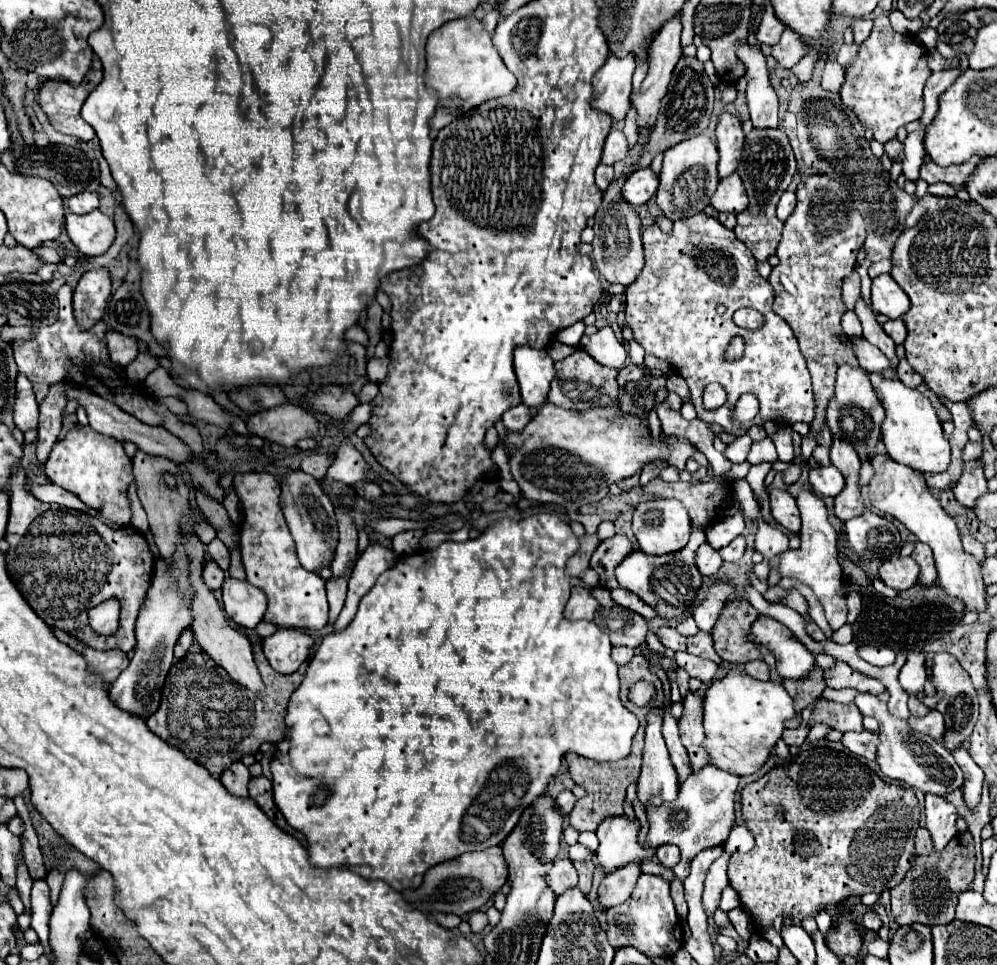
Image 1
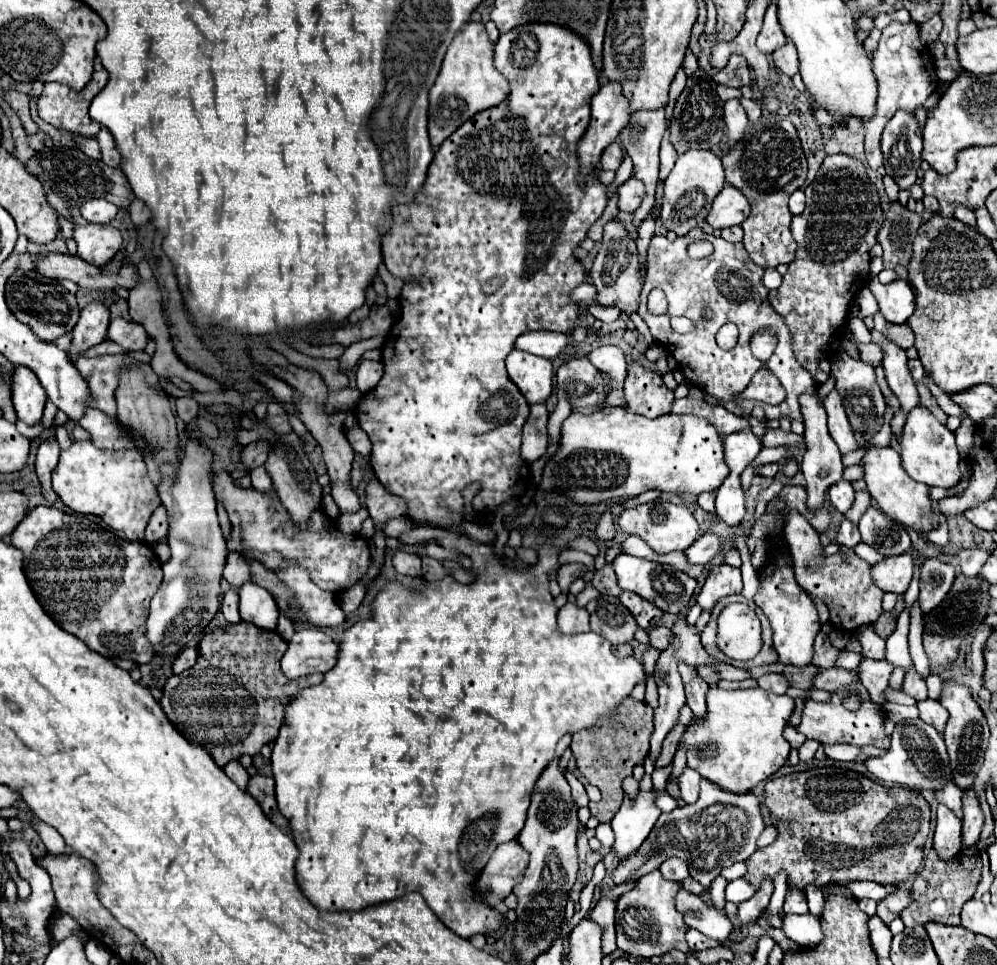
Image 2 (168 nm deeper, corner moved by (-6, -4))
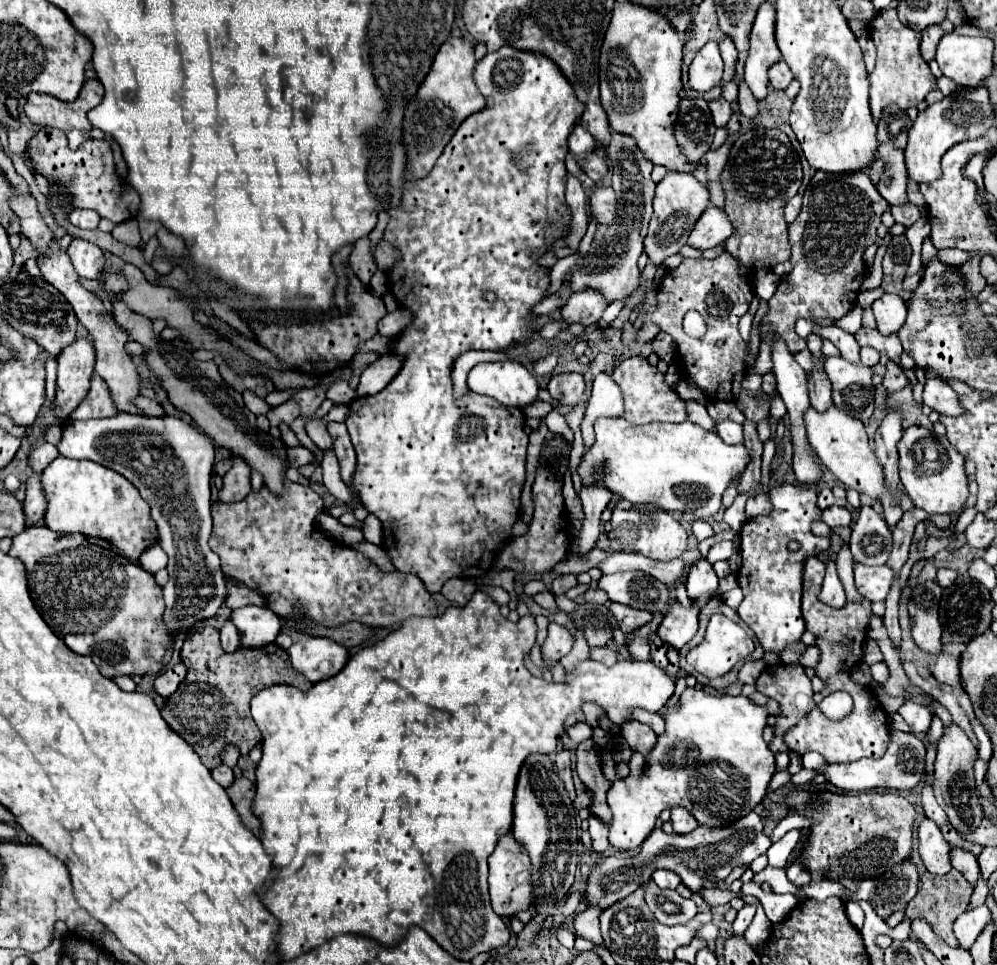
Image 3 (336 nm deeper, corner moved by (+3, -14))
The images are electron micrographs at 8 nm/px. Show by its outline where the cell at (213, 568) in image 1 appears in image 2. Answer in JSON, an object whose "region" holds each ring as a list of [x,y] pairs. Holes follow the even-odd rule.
{"region":[[[229,589],[225,595],[223,595],[223,605],[221,605],[221,611],[225,615],[225,619],[233,625],[241,623],[241,617],[239,617],[239,595],[237,595],[237,589]]]}

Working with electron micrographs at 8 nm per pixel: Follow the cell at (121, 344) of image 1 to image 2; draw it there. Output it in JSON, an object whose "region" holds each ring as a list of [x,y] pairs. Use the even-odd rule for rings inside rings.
{"region":[[[113,319],[109,325],[109,339],[125,347],[127,351],[139,351],[147,343],[147,333],[141,325],[125,319]]]}

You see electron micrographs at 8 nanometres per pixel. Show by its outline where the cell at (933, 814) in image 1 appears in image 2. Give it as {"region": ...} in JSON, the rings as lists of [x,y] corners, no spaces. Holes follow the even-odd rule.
{"region":[[[945,805],[937,807],[937,829],[933,849],[943,861],[953,859],[961,851],[961,819],[953,815]]]}

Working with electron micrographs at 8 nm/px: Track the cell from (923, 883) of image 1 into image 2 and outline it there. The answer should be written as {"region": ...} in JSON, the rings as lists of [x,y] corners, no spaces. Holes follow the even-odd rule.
{"region":[[[931,849],[925,857],[925,865],[921,873],[917,875],[913,883],[913,901],[907,909],[903,909],[901,919],[905,927],[925,925],[929,921],[945,923],[945,925],[959,925],[959,913],[965,901],[969,901],[977,889],[977,883],[981,879],[981,859],[979,855],[965,855],[959,853],[951,861],[943,861],[937,857],[937,853]]]}

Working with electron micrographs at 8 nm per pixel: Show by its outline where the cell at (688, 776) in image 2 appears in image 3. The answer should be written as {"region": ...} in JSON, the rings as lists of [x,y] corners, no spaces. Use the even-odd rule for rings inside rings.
{"region":[[[672,807],[672,823],[676,833],[688,833],[698,827],[698,821],[686,807]]]}

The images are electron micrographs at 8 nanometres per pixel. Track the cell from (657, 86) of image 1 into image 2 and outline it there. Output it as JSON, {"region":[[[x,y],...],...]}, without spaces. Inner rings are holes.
{"region":[[[657,109],[657,111],[637,111],[637,113],[633,113],[629,125],[621,131],[621,137],[619,137],[625,155],[629,155],[631,161],[633,161],[633,175],[639,181],[645,183],[645,197],[643,197],[639,209],[633,213],[635,229],[651,213],[653,203],[655,203],[655,187],[657,187],[657,173],[659,173],[659,147],[661,147],[663,133],[665,133],[665,109]]]}

